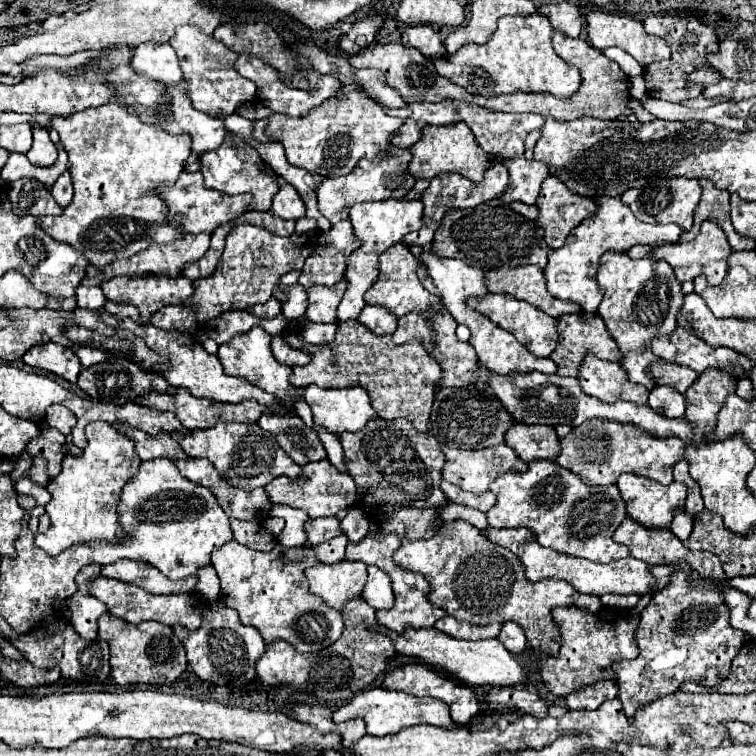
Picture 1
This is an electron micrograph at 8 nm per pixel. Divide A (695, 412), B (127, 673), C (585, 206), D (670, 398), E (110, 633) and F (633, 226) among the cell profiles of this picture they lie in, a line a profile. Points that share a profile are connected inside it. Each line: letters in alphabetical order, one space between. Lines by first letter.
A
B E
C
D
F

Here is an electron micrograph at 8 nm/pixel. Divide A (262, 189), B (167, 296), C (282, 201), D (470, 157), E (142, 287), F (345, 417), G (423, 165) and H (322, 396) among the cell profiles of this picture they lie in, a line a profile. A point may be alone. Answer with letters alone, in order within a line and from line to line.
A
B E
C
D G
F H

